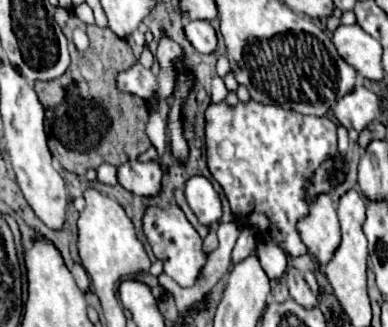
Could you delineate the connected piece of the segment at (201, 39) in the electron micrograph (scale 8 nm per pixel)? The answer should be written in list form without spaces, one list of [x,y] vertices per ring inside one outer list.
[[[192,20],[192,22],[188,22],[186,28],[184,28],[184,34],[192,42],[192,46],[198,52],[202,52],[202,54],[212,54],[216,50],[216,46],[218,46],[216,30],[206,20]]]

